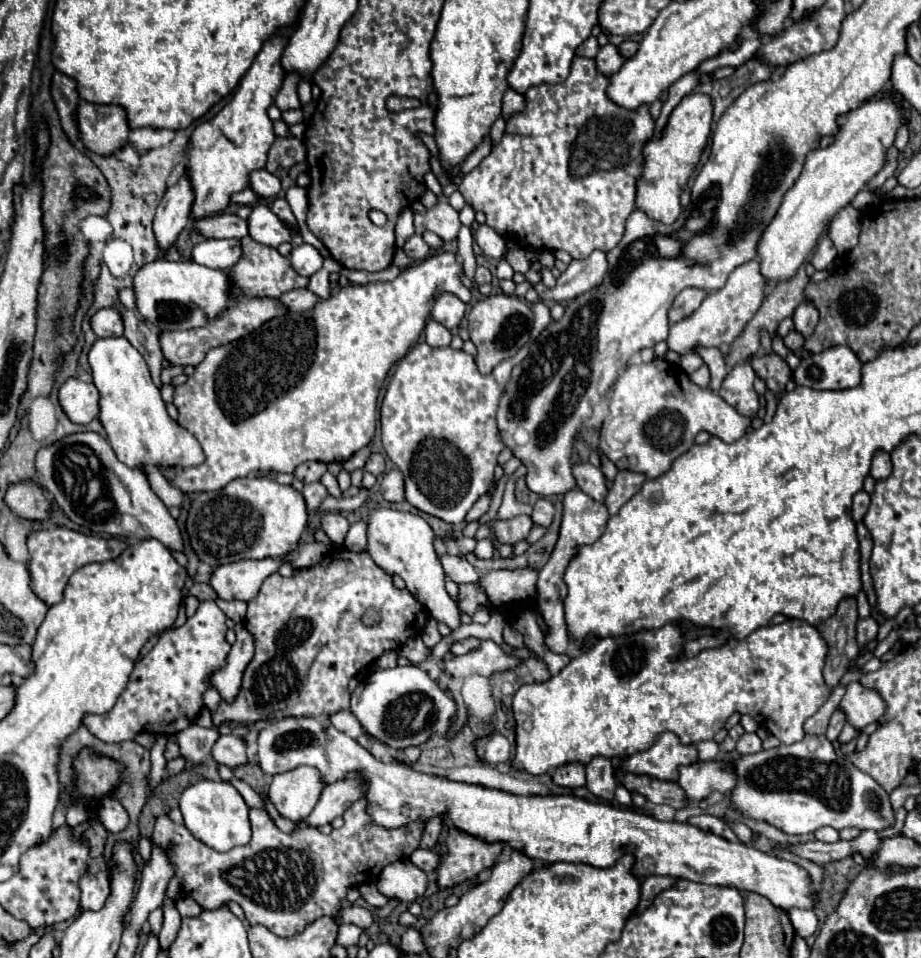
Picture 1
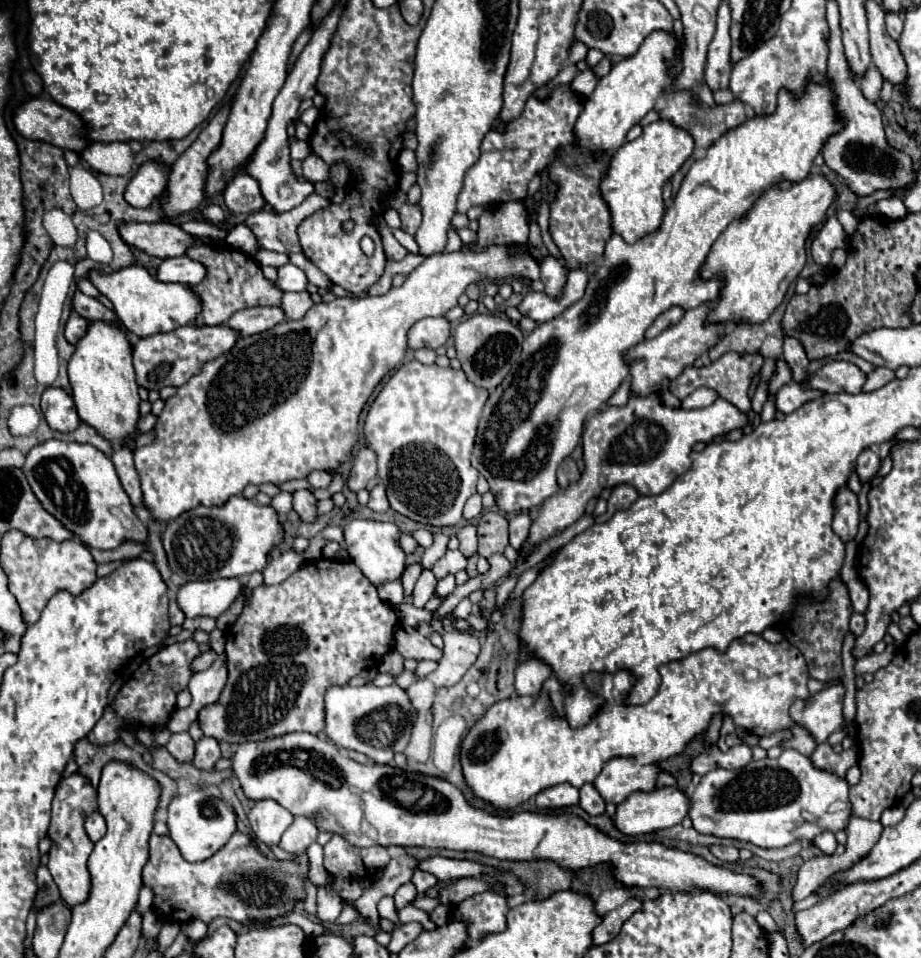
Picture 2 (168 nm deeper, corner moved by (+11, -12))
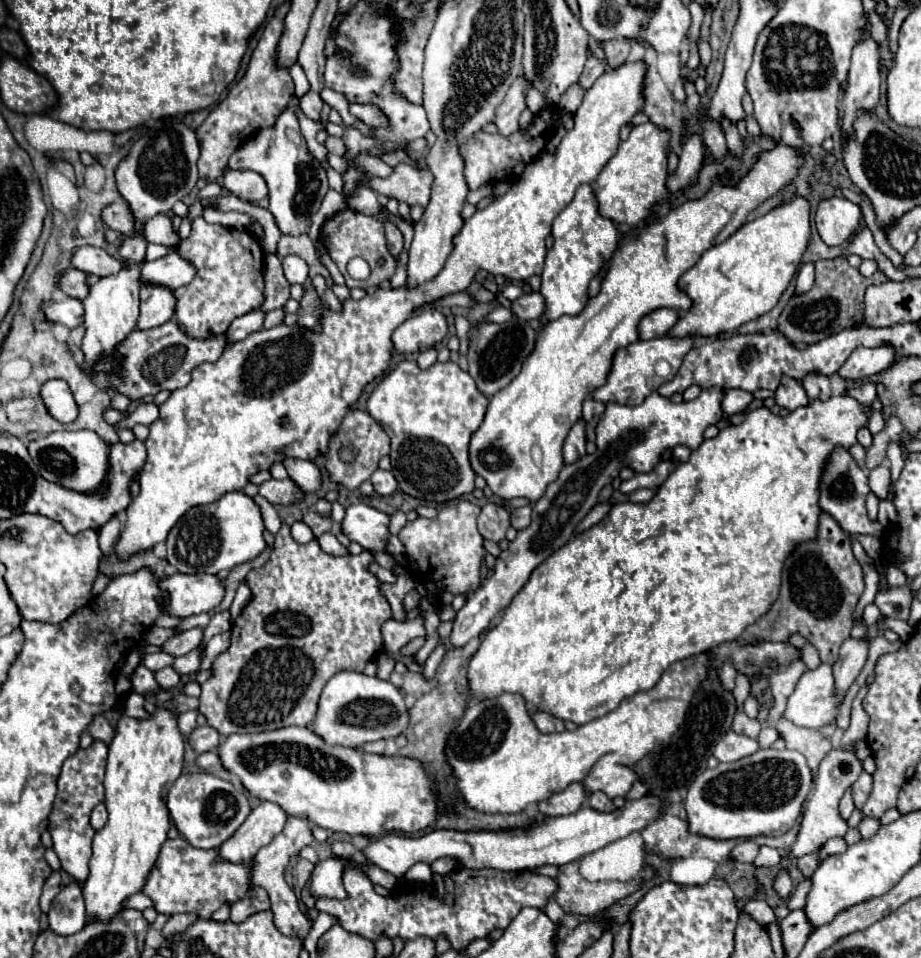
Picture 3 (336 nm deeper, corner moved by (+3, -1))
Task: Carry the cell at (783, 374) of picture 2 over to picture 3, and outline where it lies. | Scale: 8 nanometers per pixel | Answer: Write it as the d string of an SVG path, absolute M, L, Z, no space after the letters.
M783 377L779 389L775 391L775 403L779 407L795 411L799 407L809 405L809 397L807 397L807 393L805 393L805 389L803 389L801 383L791 381L791 377Z

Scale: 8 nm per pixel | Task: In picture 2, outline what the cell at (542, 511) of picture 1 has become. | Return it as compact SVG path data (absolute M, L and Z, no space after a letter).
M521 512L509 520L509 542L515 550L519 550L523 546L523 542L529 538L531 524L533 524L533 520L527 512Z

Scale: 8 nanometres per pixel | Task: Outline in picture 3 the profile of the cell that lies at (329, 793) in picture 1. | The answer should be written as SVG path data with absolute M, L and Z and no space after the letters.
M289 817L285 827L283 827L283 831L269 845L259 849L259 853L249 863L249 885L259 885L259 887L263 887L269 893L275 927L283 935L291 935L291 937L299 937L299 939L307 937L307 933L311 929L311 921L299 909L299 901L297 901L295 893L291 891L291 887L287 885L287 881L283 879L283 873L285 873L285 867L289 865L289 859L297 857L297 853L305 845L311 845L311 843L313 843L313 835L311 835L311 829L309 829L309 821L307 819L299 819L299 817Z

